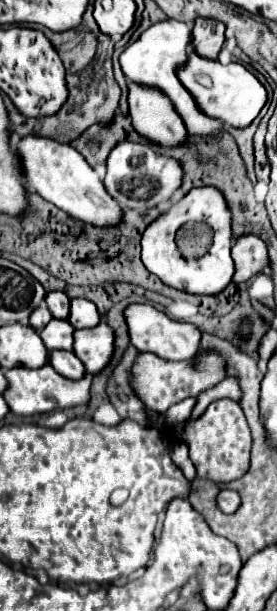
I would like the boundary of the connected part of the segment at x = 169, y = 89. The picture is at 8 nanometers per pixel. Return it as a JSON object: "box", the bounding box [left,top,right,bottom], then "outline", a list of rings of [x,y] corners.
{"box":[121,19,223,137],"outline":[[[169,19],[169,21],[161,21],[151,25],[145,33],[141,33],[141,37],[131,43],[123,53],[121,53],[121,69],[125,73],[125,77],[131,83],[137,85],[147,85],[147,87],[155,87],[161,93],[167,93],[169,101],[173,101],[177,113],[183,117],[187,129],[191,135],[199,135],[199,137],[211,137],[211,133],[219,133],[219,129],[223,127],[221,121],[215,121],[211,117],[207,117],[197,105],[195,99],[191,97],[191,93],[183,87],[183,83],[177,77],[179,67],[183,67],[187,63],[187,43],[191,39],[191,31],[185,23]]]}

